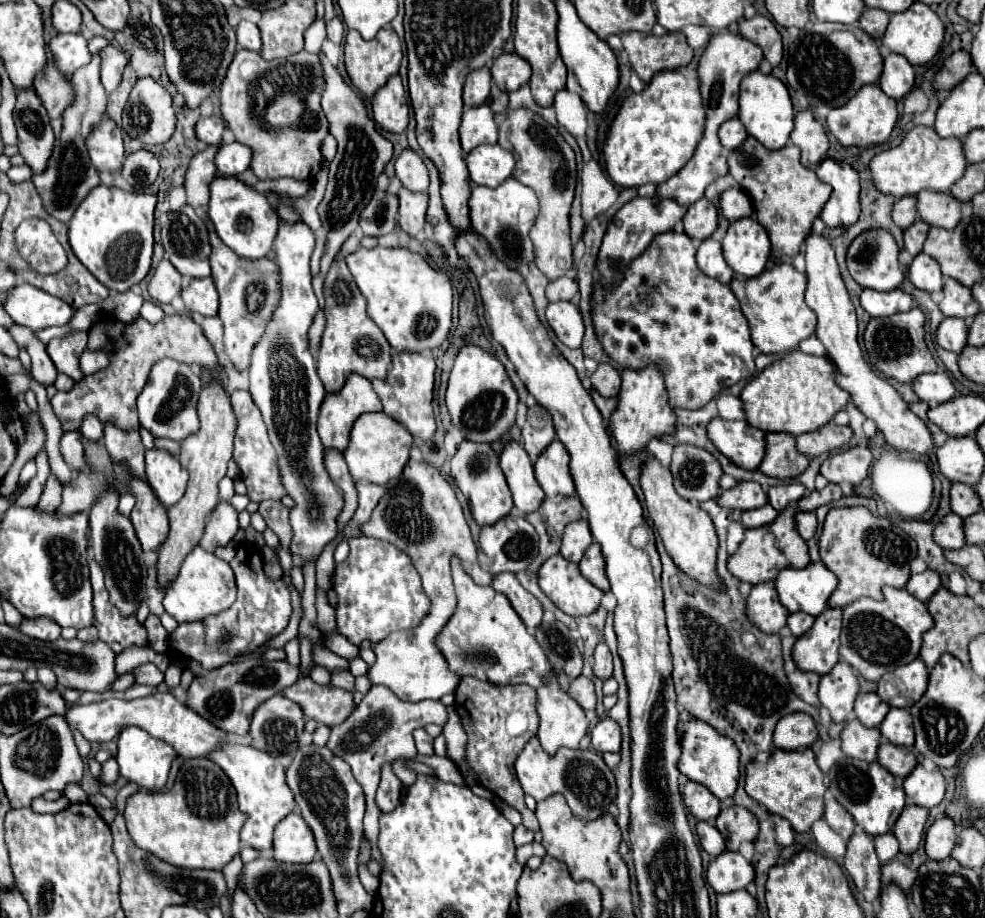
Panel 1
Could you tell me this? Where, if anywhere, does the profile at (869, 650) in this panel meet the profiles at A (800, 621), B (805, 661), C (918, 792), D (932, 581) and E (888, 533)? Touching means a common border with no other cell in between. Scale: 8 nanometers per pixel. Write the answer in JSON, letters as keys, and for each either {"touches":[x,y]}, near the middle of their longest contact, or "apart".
{"A":"apart","B":{"touches":[839,634]},"C":"apart","D":{"touches":[914,596]},"E":{"touches":[874,598]}}

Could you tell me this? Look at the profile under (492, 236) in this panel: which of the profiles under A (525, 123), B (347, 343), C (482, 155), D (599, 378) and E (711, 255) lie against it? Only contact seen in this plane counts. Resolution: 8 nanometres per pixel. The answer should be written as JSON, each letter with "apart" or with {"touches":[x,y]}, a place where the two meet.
{"A":{"touches":[535,217]},"B":"apart","C":{"touches":[496,186]},"D":"apart","E":"apart"}

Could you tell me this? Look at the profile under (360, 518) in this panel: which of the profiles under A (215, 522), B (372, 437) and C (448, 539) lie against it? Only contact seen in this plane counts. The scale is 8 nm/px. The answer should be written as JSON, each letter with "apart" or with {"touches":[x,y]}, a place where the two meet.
{"A":"apart","B":{"touches":[370,482]},"C":{"touches":[373,509]}}

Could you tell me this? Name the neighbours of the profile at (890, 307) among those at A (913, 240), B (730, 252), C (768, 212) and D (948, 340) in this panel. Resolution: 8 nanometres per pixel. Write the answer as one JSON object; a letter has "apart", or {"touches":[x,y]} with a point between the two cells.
{"A":"apart","B":"apart","C":"apart","D":"apart"}

